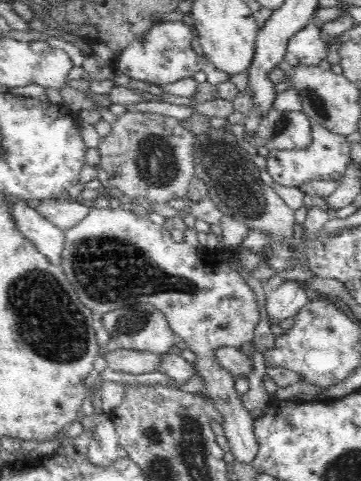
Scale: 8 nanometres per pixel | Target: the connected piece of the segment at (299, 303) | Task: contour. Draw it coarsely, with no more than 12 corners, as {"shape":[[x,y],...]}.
{"shape":[[287,279],[266,295],[269,326],[295,318],[309,302],[301,282]]}

